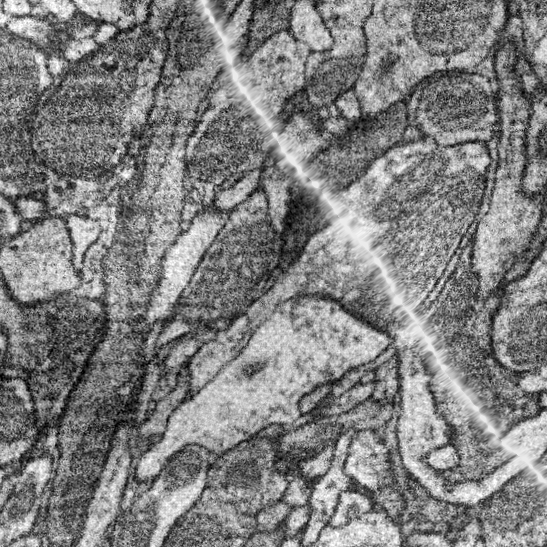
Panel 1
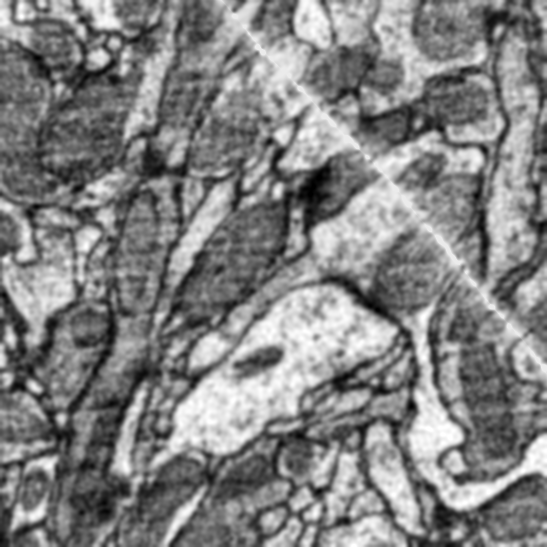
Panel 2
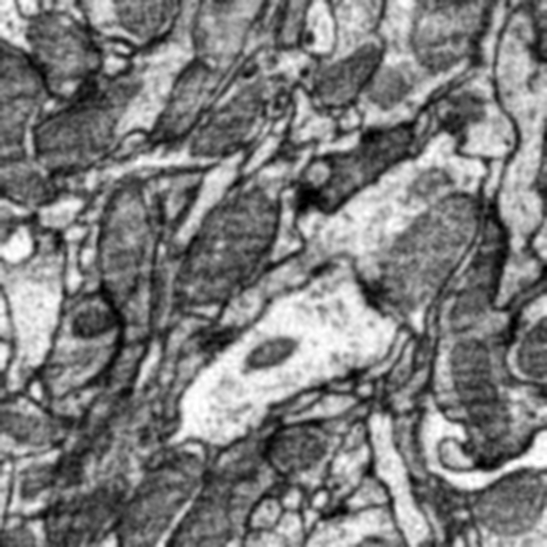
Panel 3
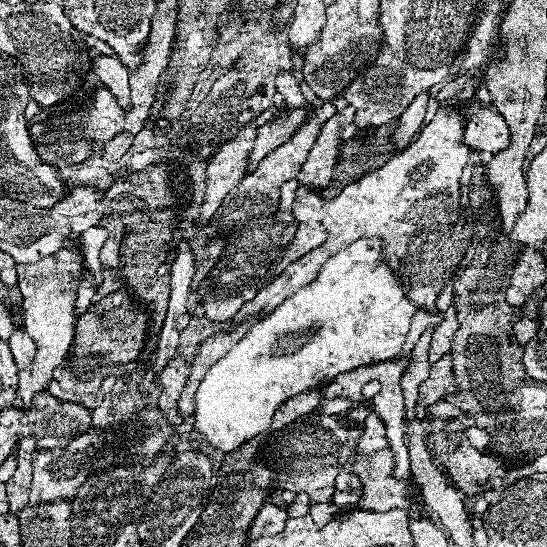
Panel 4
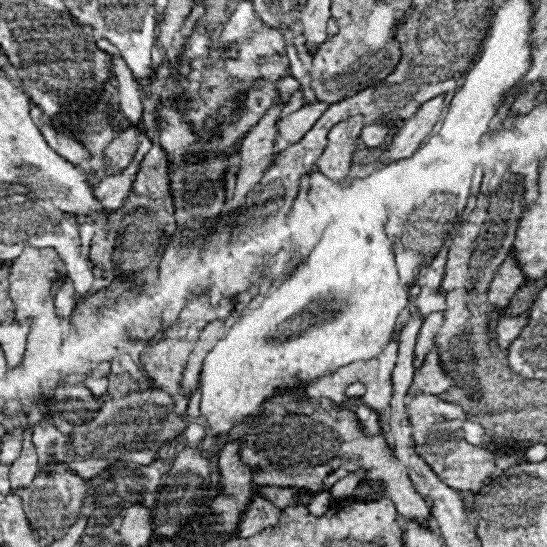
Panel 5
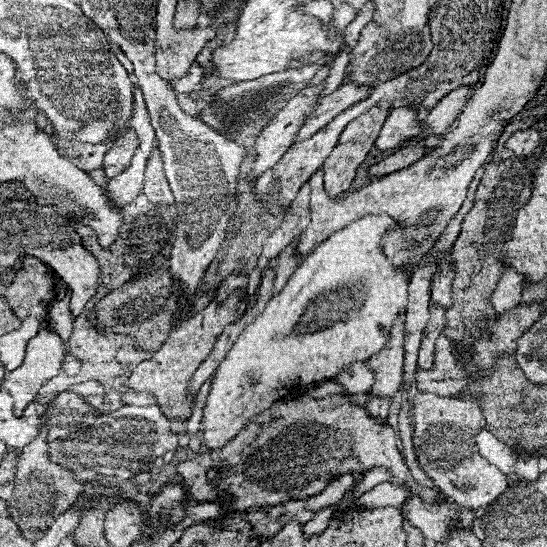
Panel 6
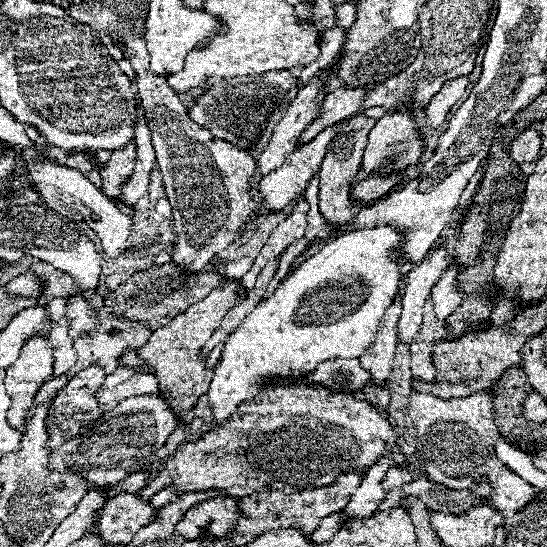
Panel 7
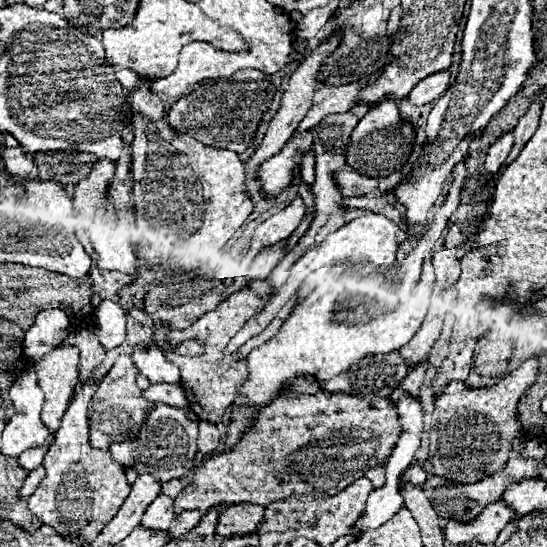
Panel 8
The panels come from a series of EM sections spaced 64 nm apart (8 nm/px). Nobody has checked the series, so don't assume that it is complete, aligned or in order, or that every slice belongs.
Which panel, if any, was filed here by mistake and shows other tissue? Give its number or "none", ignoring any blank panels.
none

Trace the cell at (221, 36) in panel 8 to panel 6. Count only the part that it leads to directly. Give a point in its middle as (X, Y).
(175, 48)

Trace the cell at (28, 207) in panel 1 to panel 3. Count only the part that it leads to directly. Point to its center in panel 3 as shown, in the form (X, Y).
(56, 216)

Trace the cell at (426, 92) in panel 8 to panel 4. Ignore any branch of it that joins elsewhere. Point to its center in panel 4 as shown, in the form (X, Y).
(410, 120)

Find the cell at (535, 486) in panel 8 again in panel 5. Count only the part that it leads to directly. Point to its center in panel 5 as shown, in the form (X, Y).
(438, 441)

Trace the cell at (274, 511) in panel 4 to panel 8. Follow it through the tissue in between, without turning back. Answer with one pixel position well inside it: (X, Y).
(239, 520)

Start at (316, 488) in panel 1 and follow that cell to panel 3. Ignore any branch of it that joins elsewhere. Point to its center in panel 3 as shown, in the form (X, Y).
(351, 463)

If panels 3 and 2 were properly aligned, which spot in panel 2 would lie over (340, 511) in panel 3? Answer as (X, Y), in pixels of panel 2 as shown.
(343, 517)

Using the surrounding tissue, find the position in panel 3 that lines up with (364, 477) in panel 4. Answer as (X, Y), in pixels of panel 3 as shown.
(353, 476)

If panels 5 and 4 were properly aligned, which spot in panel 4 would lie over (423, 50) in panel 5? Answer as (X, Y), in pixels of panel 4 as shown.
(413, 33)

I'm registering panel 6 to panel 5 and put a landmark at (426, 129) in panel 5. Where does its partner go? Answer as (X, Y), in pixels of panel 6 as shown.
(442, 125)

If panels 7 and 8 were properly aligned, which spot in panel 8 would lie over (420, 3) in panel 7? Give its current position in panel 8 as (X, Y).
(388, 9)

